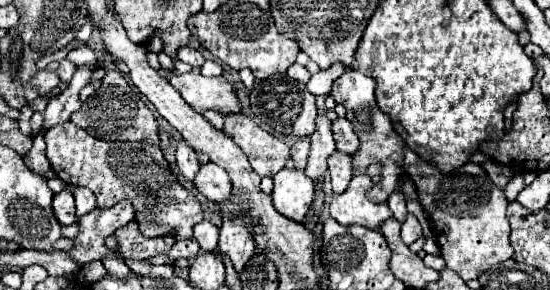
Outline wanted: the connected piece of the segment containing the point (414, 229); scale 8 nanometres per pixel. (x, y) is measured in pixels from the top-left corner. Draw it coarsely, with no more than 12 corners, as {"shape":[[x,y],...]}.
{"shape":[[413,214],[401,224],[401,240],[409,246],[421,238],[421,226]]}

